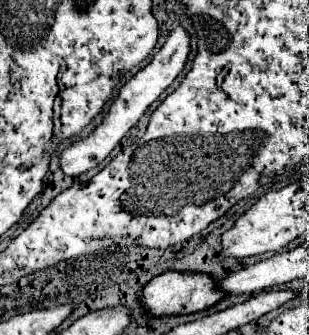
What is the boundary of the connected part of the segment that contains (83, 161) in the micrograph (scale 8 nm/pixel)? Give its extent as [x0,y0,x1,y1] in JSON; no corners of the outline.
[61,26,191,176]

